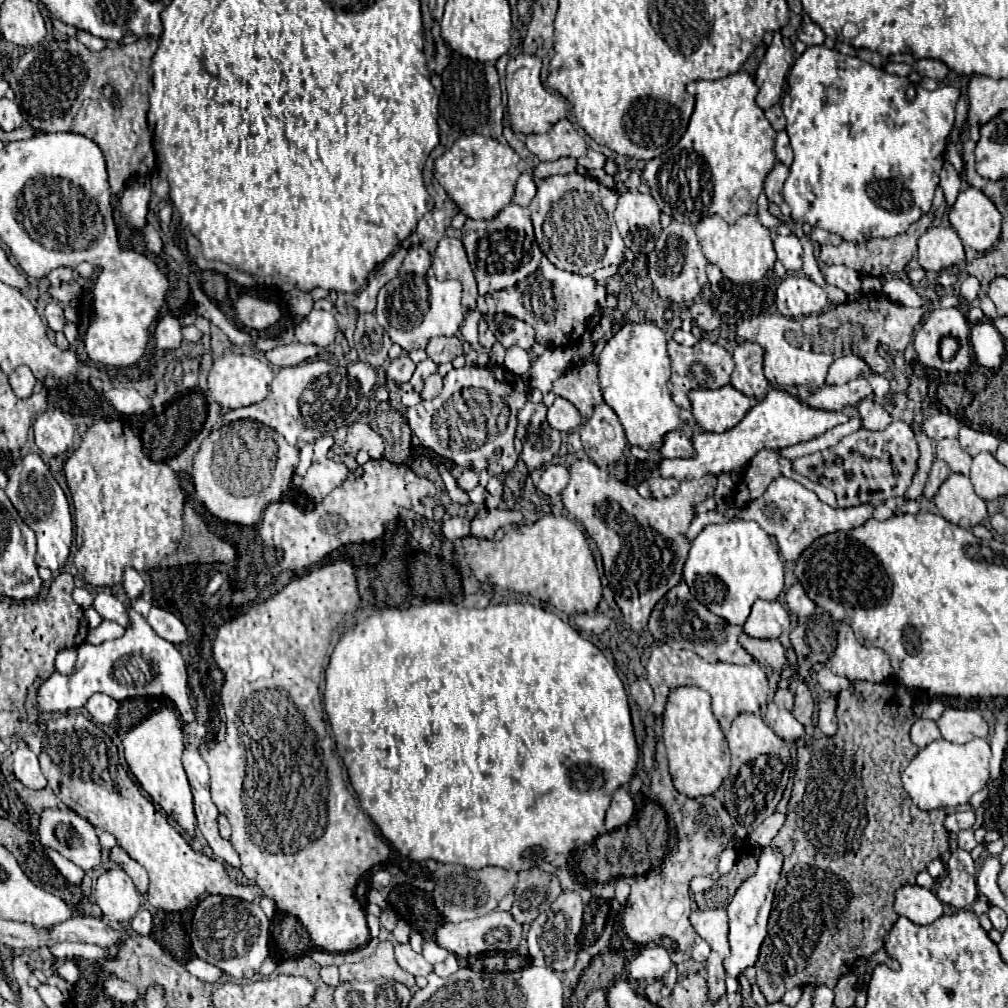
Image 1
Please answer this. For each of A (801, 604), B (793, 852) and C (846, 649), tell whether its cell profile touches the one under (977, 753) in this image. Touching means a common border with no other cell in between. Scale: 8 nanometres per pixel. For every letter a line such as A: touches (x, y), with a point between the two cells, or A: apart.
A: apart
B: touches (907, 792)
C: apart

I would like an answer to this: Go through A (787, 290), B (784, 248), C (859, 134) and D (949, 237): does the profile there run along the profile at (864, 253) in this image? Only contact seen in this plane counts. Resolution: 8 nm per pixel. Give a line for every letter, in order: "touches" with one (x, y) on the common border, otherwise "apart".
A: apart
B: apart
C: touches (884, 237)
D: touches (921, 235)

